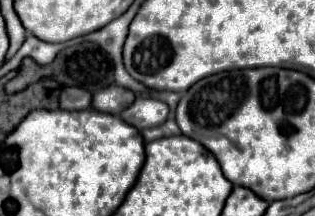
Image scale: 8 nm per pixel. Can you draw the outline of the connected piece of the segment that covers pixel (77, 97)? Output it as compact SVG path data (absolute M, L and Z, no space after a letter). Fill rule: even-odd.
M63 88L59 96L61 110L87 110L91 108L91 94L83 88Z

